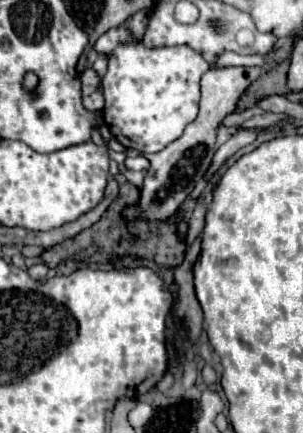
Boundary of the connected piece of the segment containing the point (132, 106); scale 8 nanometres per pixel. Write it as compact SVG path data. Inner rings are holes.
M121 25L109 29L95 43L95 51L107 57L107 73L103 77L103 121L111 135L127 149L157 153L181 137L183 129L197 117L199 81L209 63L191 47L157 47L149 49L133 33Z

